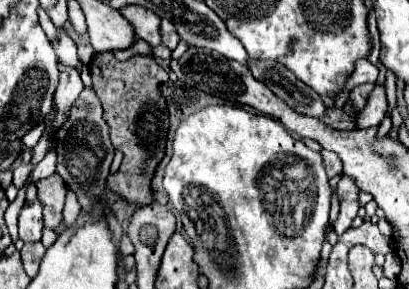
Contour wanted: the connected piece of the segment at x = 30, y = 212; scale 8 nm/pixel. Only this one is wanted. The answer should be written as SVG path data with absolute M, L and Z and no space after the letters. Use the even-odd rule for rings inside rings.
M35 198L21 206L19 212L19 238L23 242L39 242L43 230L43 202Z

